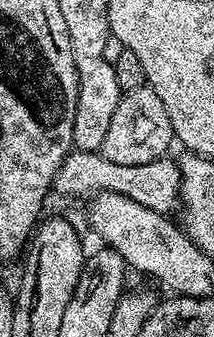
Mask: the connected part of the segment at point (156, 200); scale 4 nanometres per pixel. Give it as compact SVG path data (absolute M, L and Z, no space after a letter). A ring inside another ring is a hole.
M73 149L57 170L52 190L56 194L58 191L61 195L86 194L85 196L110 191L119 193L152 211L169 213L176 203L178 206L181 199L181 170L172 158L169 160L169 157L156 159L147 165L115 165L115 161L107 161L96 151L83 152Z

